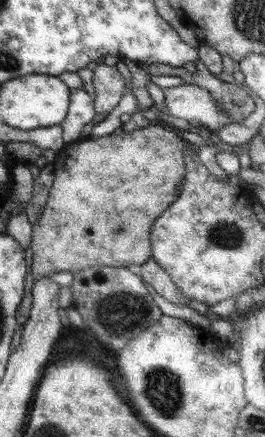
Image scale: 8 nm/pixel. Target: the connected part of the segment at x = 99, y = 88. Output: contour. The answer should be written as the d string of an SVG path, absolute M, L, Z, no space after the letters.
M98 64L93 71L92 87L94 89L94 109L100 119L109 114L122 100L125 79L118 69L106 64Z

